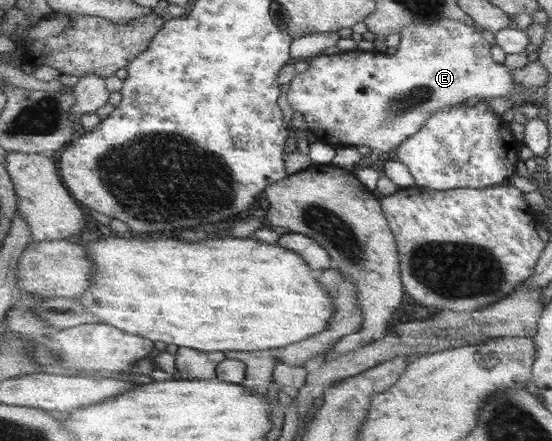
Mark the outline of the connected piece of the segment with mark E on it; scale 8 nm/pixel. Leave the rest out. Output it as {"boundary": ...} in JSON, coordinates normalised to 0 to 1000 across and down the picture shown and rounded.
{"boundary":[[[797,45],[793,54],[752,54],[750,59],[736,61],[725,77],[726,98],[714,122],[708,122],[707,113],[699,118],[681,118],[679,113],[649,116],[645,111],[616,118],[612,125],[605,127],[587,122],[567,132],[554,161],[533,170],[524,188],[524,204],[518,209],[522,231],[534,256],[545,259],[551,265],[558,295],[565,299],[576,322],[600,329],[605,336],[652,331],[652,327],[659,327],[659,331],[670,336],[676,356],[694,358],[699,349],[707,349],[708,342],[717,342],[717,336],[725,333],[736,315],[761,299],[768,279],[779,263],[799,245],[841,231],[841,227],[848,227],[848,222],[855,222],[855,218],[862,218],[870,227],[906,222],[906,218],[917,222],[929,218],[933,209],[944,204],[929,175],[929,159],[915,145],[895,141],[891,120],[893,102],[879,88],[871,75],[871,66],[862,59],[855,61],[848,54],[830,50],[828,45]]]}

